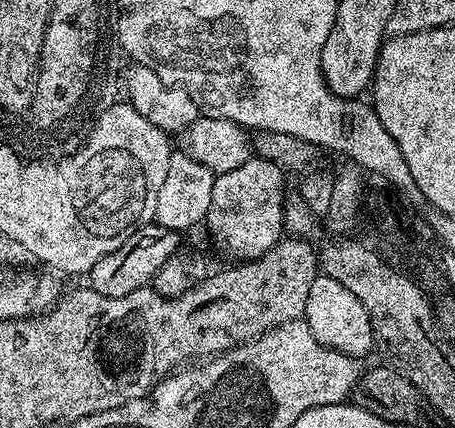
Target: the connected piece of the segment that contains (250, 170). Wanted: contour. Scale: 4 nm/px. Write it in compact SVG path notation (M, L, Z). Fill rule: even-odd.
M252 156L241 168L233 168L233 172L215 175L213 184L213 201L209 204L205 230L211 233L215 246L224 250L231 258L239 260L254 260L262 258L269 248L273 248L284 237L283 232L283 190L284 171L279 170L272 162L258 156Z

